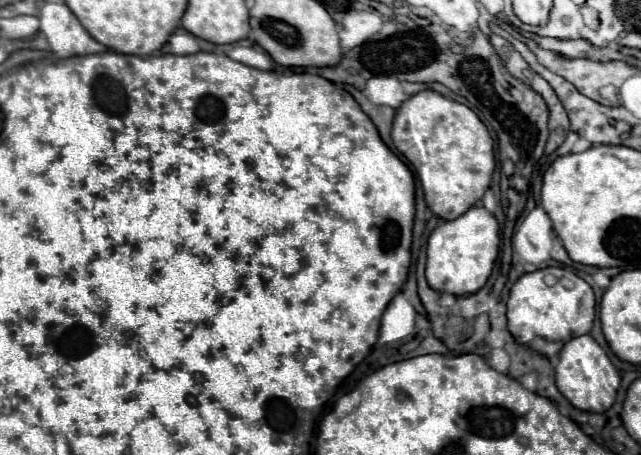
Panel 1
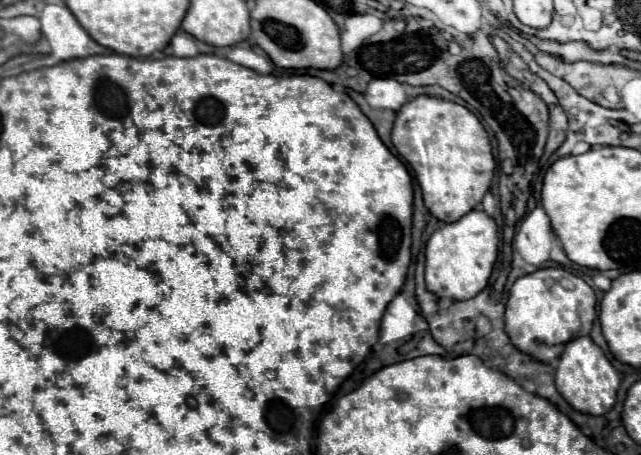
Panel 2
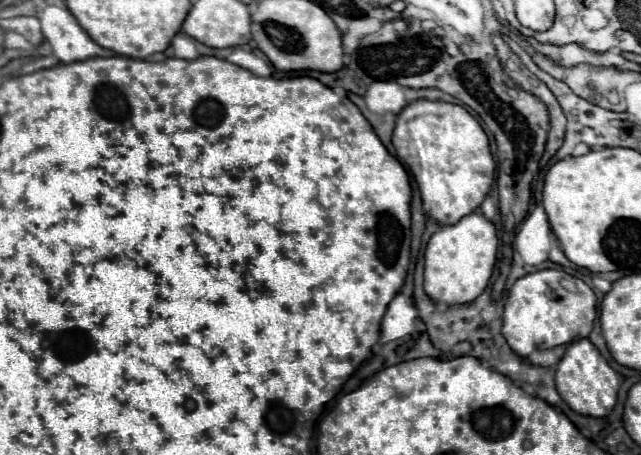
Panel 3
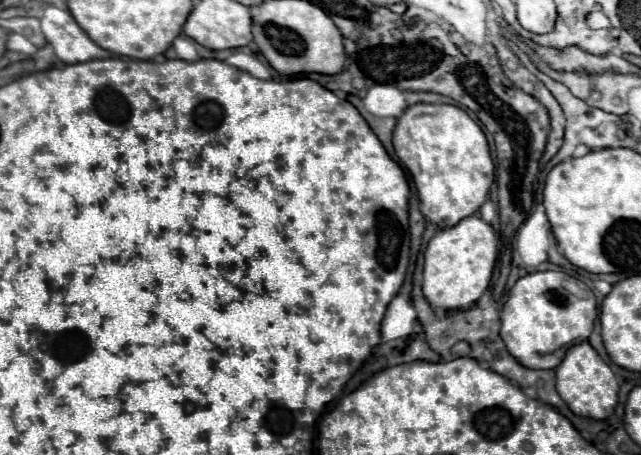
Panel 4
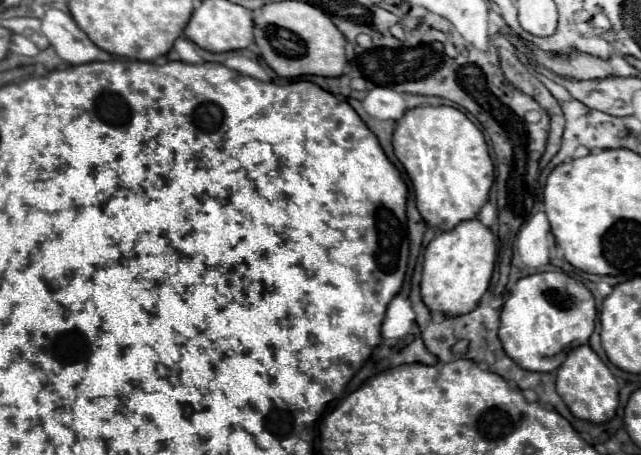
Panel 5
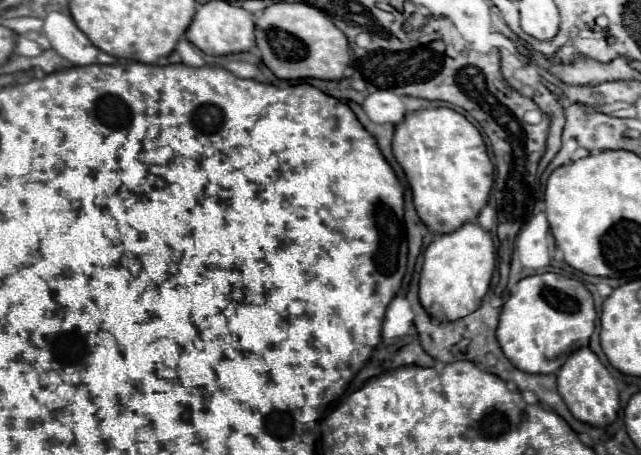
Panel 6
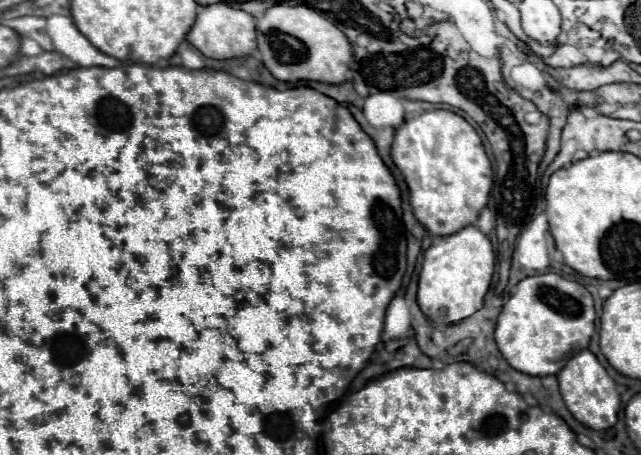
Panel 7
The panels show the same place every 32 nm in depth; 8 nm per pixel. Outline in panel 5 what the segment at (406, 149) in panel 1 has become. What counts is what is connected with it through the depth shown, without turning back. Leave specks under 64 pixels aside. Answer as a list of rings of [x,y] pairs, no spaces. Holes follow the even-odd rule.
[[[452,106],[412,108],[402,116],[402,120],[398,120],[392,144],[396,158],[402,162],[414,184],[418,210],[432,228],[442,232],[442,228],[454,228],[458,220],[466,220],[466,216],[476,216],[480,212],[480,208],[488,200],[488,192],[494,182],[494,164],[490,160],[484,134],[462,110]]]

